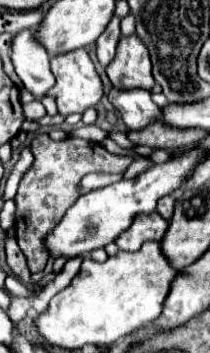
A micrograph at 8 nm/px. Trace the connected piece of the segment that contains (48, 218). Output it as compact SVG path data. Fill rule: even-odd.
M40 132L32 140L32 154L36 156L34 166L24 174L16 202L16 240L20 250L26 254L30 272L44 270L48 262L48 250L44 248L44 238L52 232L54 226L62 220L66 210L80 198L80 180L90 172L124 172L132 158L130 156L114 156L104 150L102 144L80 140L80 138L66 138L66 140L50 140L46 132Z

